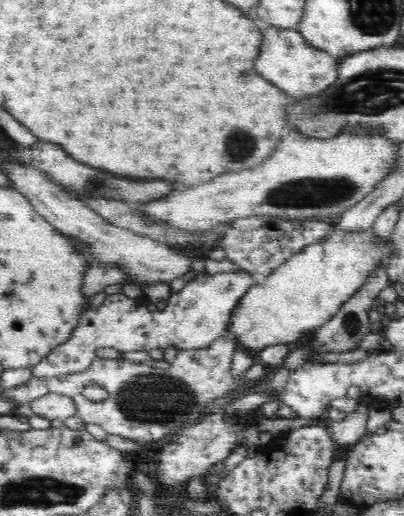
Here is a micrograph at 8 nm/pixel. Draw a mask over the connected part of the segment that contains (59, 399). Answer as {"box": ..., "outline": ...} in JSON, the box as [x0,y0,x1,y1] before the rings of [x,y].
{"box":[25,393,76,420],"outline":[[[45,393],[27,404],[25,411],[28,414],[37,414],[47,420],[65,420],[76,414],[73,400],[69,396],[57,393]]]}

